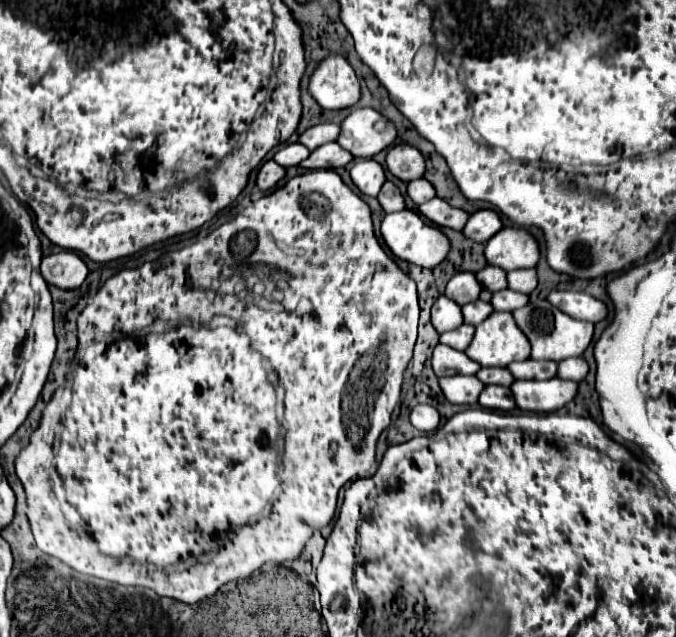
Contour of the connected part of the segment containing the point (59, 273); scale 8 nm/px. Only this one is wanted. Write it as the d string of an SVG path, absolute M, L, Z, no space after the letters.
M60 251L44 257L40 271L46 283L60 289L78 289L88 275L86 263L74 251Z

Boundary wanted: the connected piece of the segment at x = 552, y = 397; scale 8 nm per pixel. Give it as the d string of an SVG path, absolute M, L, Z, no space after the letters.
M558 377L546 381L514 381L510 385L516 405L522 411L534 413L558 411L574 399L576 389L578 385L574 381L564 381Z

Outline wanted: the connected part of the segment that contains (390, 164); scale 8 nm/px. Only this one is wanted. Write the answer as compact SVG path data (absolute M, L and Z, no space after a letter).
M394 145L388 149L386 167L394 177L408 183L424 175L424 157L412 145Z

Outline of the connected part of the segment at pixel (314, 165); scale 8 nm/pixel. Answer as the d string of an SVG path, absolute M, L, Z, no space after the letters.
M330 141L330 143L324 143L322 147L314 149L310 153L310 157L300 163L300 167L304 167L304 169L338 169L338 167L344 167L346 163L350 163L352 159L354 157L350 153L346 153L338 143Z

